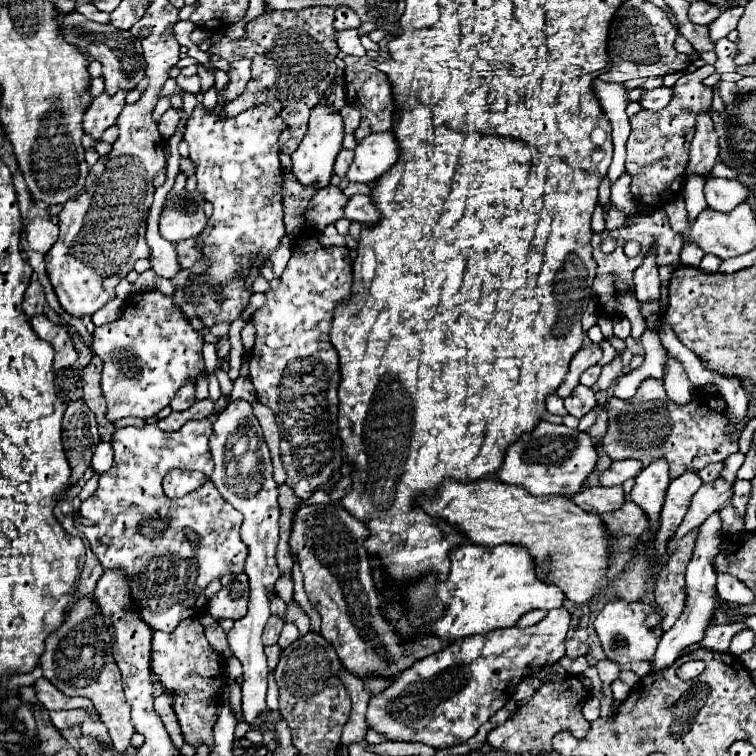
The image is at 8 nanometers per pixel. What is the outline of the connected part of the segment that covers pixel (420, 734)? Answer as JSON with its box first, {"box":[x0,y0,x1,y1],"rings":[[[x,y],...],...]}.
{"box":[367,607,571,749],"rings":[[[559,607],[551,609],[541,623],[529,629],[511,627],[505,631],[489,631],[485,635],[473,635],[453,641],[443,651],[413,663],[407,671],[401,673],[401,679],[397,679],[397,683],[391,683],[385,689],[385,693],[371,697],[367,709],[367,725],[383,733],[391,741],[421,741],[437,749],[463,745],[477,733],[477,729],[491,715],[495,715],[497,709],[505,705],[505,701],[513,695],[517,683],[527,675],[527,667],[551,665],[559,661],[559,657],[563,657],[565,653],[563,641],[567,635],[569,621],[571,621],[569,609]]]}

